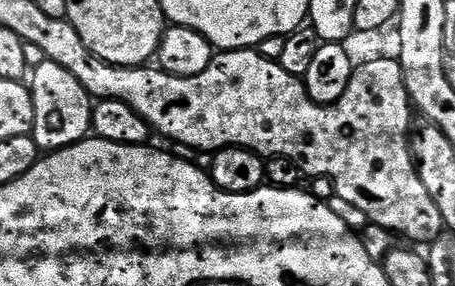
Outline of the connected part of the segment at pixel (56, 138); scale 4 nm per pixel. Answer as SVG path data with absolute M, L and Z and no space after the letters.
M47 60L32 67L27 85L35 100L35 124L31 137L39 149L43 152L62 150L90 137L95 102L83 88L83 84L79 84L79 80L75 80L75 76L67 72L67 68Z

